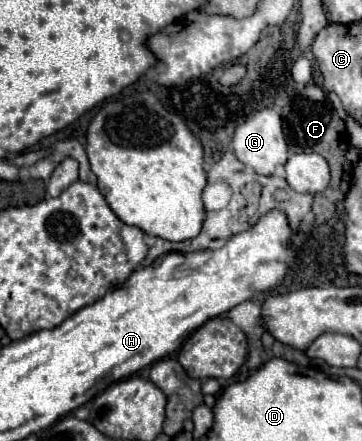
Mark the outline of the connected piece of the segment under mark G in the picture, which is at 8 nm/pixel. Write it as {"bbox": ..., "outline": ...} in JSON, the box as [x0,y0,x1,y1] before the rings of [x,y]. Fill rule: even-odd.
{"bbox":[232,109,288,177],"outline":[[[272,109],[258,111],[248,121],[244,121],[242,125],[236,127],[232,147],[234,147],[234,155],[238,157],[238,161],[244,163],[246,167],[252,167],[258,175],[266,175],[266,177],[274,175],[276,167],[284,165],[288,159],[288,145],[286,145],[284,133],[282,133],[280,115],[276,115],[276,111],[272,111]]]}

